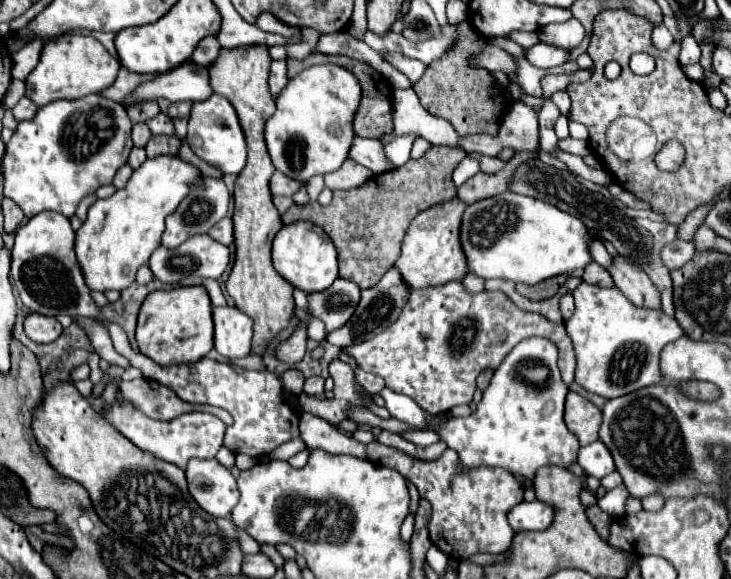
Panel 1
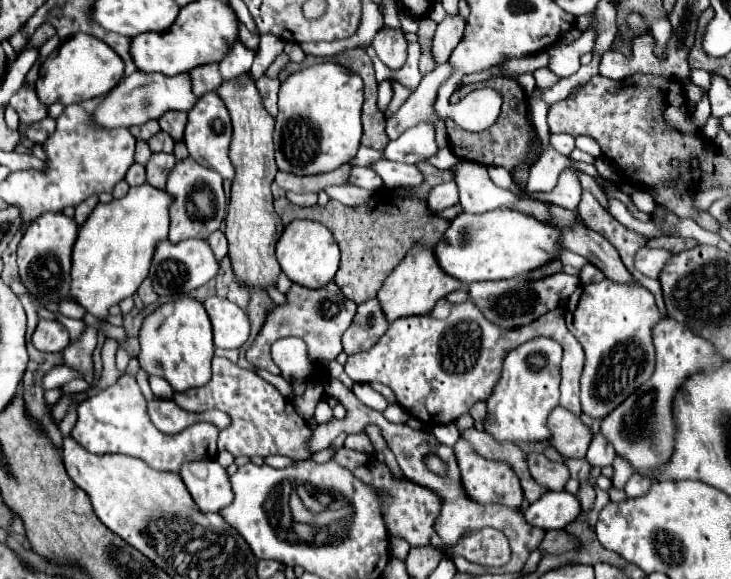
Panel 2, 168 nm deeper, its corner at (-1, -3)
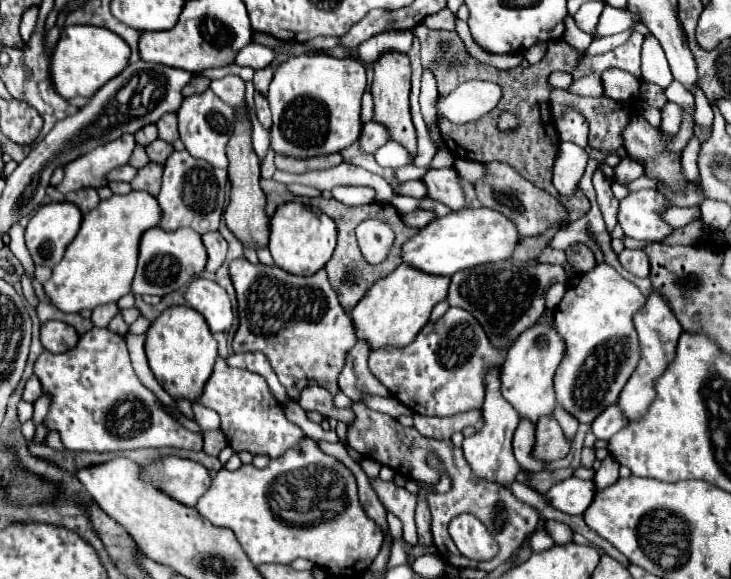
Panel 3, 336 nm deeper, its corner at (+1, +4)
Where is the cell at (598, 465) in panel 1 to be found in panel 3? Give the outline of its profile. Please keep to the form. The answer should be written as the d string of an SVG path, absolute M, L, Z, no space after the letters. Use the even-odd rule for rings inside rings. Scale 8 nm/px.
M617 403L613 407L607 407L591 425L593 433L597 439L603 439L603 441L609 441L617 431L621 431L625 427L625 419L617 407Z

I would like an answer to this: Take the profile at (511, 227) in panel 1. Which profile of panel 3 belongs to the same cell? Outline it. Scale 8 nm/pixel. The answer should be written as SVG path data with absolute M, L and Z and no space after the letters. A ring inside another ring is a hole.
M465 207L461 211L451 211L445 217L431 221L427 227L419 231L409 243L405 243L403 263L409 263L431 275L455 275L457 271L507 261L515 247L519 245L521 235L513 221L509 221L503 213L487 207Z

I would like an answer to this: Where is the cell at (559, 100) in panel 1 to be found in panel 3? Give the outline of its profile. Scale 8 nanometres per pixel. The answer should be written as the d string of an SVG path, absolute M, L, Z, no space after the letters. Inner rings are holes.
M699 87L693 89L693 95L695 95L695 115L693 115L695 125L699 129L709 129L713 125L713 109L711 109L705 93Z

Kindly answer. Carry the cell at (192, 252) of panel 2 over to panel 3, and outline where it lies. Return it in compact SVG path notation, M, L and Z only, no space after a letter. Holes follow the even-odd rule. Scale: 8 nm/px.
M153 227L147 231L147 235L141 237L139 247L139 267L137 275L133 279L131 291L135 295L167 295L179 287L185 287L191 279L199 277L201 271L207 265L207 249L201 241L201 235L193 229L177 229L173 233L163 231L161 227Z

